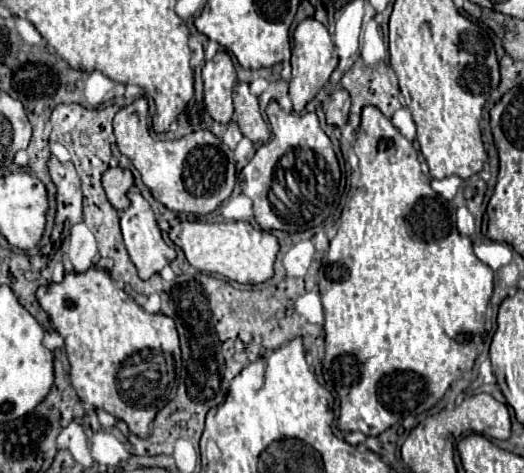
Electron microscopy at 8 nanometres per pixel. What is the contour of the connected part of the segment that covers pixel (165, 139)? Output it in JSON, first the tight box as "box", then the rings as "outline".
{"box":[113,97,237,215],"outline":[[[139,97],[131,105],[119,109],[113,119],[119,151],[129,157],[129,161],[141,173],[141,179],[155,201],[163,203],[167,209],[195,215],[215,211],[231,195],[237,169],[233,151],[219,137],[207,129],[192,131],[189,121],[214,121],[205,111],[204,104],[196,104],[192,98],[170,130],[163,134],[149,133],[147,115],[145,97]]]}

